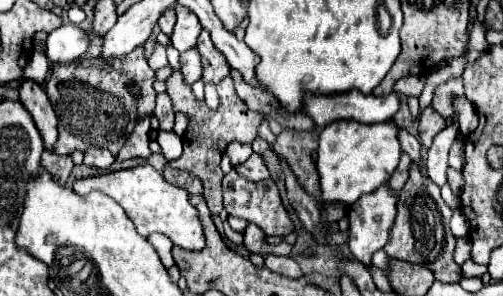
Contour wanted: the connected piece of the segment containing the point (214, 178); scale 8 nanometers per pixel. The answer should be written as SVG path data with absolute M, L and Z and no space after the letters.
M174 70L174 74L166 80L168 84L168 96L172 98L174 112L186 112L190 116L190 126L184 134L184 152L180 158L176 160L170 160L168 164L172 168L180 168L180 170L192 170L196 172L196 176L202 180L204 184L204 198L206 198L206 204L210 208L210 212L216 216L222 212L222 190L220 190L220 184L222 184L222 170L220 170L220 156L222 152L226 150L226 146L230 142L244 142L244 144L252 144L254 138L258 136L258 128L264 120L262 114L258 112L252 112L236 94L234 90L234 82L230 76L226 76L222 82L216 84L216 90L218 90L218 96L220 96L220 104L216 110L210 110L206 106L206 102L200 102L196 100L192 88L184 82L181 72Z

